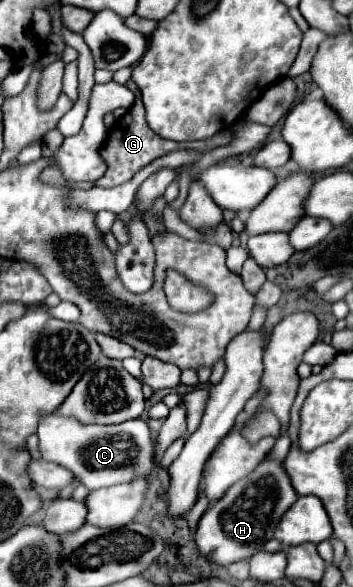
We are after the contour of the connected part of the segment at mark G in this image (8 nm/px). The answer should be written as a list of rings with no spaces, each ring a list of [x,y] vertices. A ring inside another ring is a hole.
[[[129,80],[129,82],[127,82],[127,88],[137,96],[137,100],[135,100],[135,104],[127,110],[127,114],[121,118],[121,124],[119,124],[117,128],[111,126],[111,130],[109,130],[109,138],[107,138],[107,142],[105,142],[103,150],[101,150],[101,156],[105,158],[105,162],[107,162],[107,166],[109,166],[107,172],[105,172],[105,176],[103,176],[101,180],[97,180],[97,186],[101,186],[101,188],[113,188],[113,186],[119,186],[119,184],[131,180],[133,174],[135,174],[137,170],[141,170],[145,164],[149,164],[151,160],[155,160],[155,158],[159,158],[159,156],[165,156],[165,154],[169,154],[169,152],[173,152],[173,150],[193,148],[193,150],[205,152],[205,150],[213,150],[213,148],[217,148],[217,146],[227,146],[227,144],[233,140],[233,132],[231,132],[231,130],[221,130],[221,132],[217,132],[213,138],[199,140],[199,142],[171,142],[171,140],[163,140],[161,136],[157,136],[157,134],[147,126],[145,108],[143,108],[143,104],[141,104],[141,94],[139,94],[137,84],[135,84],[133,80]]]

